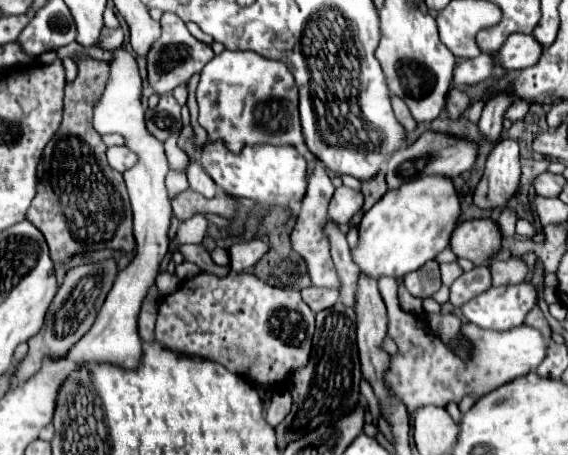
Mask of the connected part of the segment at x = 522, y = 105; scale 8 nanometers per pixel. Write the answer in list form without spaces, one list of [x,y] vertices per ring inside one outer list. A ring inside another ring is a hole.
[[[517,98],[517,102],[513,102],[513,106],[511,106],[511,110],[507,110],[507,114],[505,114],[505,118],[509,118],[509,120],[521,120],[521,118],[525,118],[525,114],[529,112],[529,108],[531,108],[531,100],[527,100],[527,98]]]

